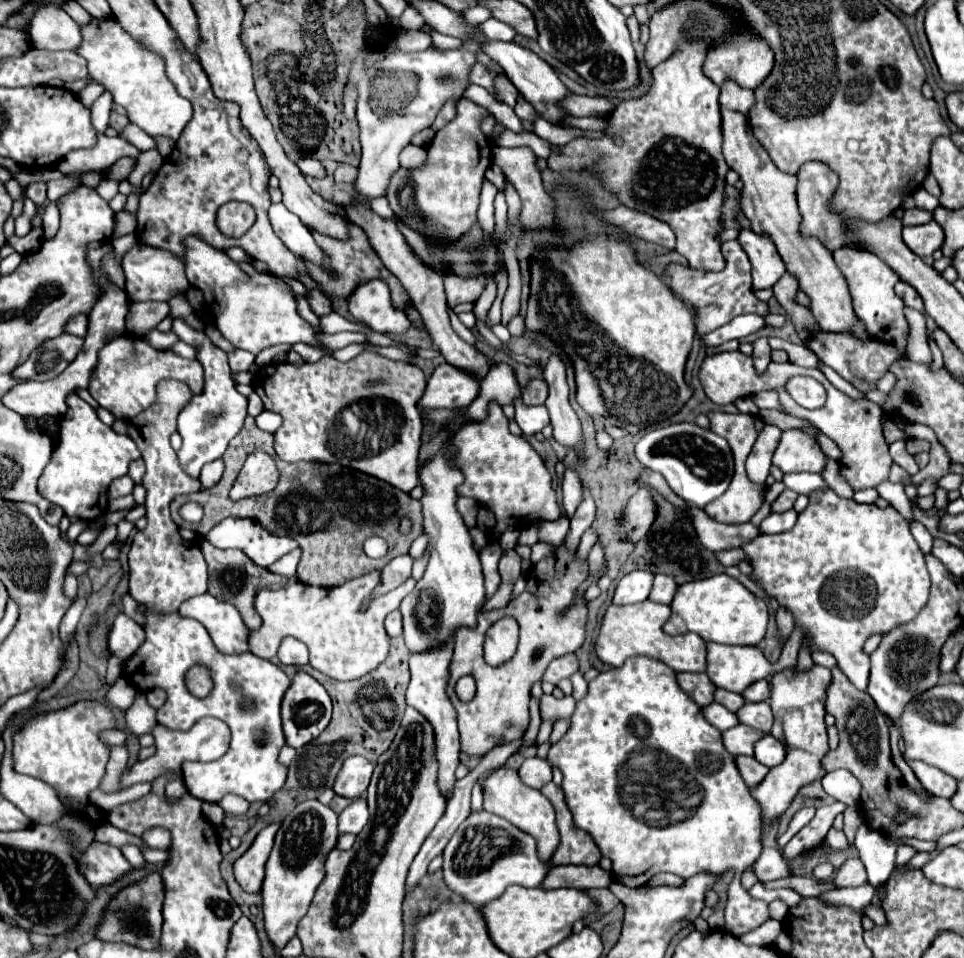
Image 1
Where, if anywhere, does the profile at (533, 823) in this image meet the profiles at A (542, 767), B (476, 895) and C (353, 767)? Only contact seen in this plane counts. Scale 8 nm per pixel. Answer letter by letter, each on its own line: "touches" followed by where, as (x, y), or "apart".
A: touches (526, 783)
B: touches (522, 831)
C: apart

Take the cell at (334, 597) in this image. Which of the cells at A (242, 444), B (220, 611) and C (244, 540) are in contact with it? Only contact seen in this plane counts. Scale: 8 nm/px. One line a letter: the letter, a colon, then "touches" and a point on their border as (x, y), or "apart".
A: touches (322, 586)
B: touches (247, 641)
C: touches (282, 556)

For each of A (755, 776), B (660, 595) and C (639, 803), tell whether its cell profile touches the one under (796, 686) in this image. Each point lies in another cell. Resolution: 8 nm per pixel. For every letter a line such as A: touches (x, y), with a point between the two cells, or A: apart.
A: touches (762, 780)
B: apart
C: touches (758, 805)

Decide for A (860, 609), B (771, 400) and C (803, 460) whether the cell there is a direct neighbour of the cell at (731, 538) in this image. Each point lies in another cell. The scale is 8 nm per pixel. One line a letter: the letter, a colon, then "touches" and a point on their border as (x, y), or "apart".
A: touches (751, 540)
B: apart
C: apart

